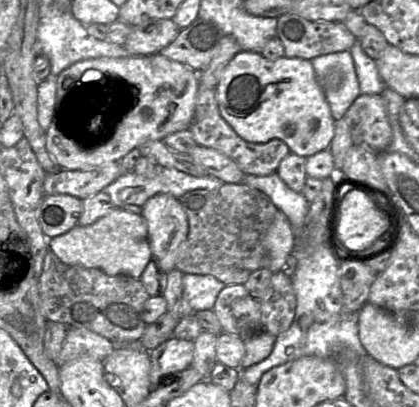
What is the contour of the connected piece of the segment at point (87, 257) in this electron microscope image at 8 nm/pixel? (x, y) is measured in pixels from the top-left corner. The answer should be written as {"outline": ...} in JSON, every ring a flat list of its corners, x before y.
{"outline":[[117,207,91,225,76,225,68,232,49,239,49,249,67,265,96,268,108,275,126,275,136,279,141,278,152,259,143,216]]}

